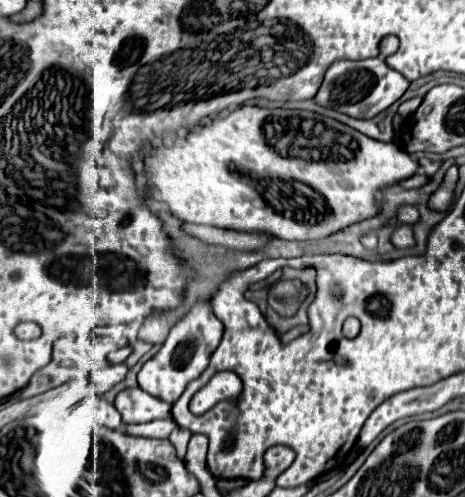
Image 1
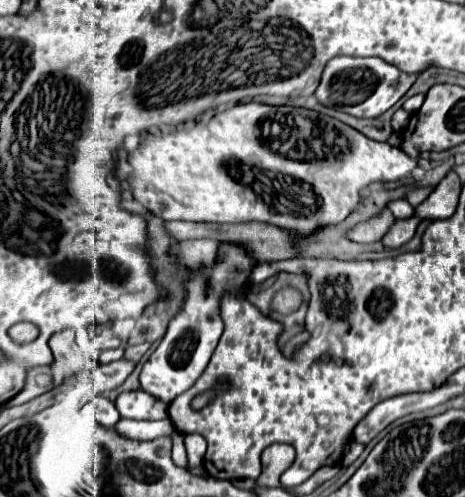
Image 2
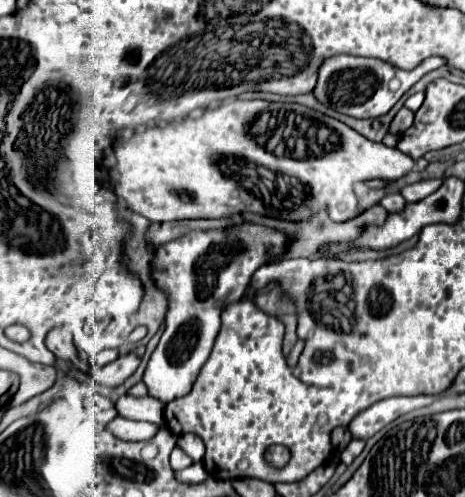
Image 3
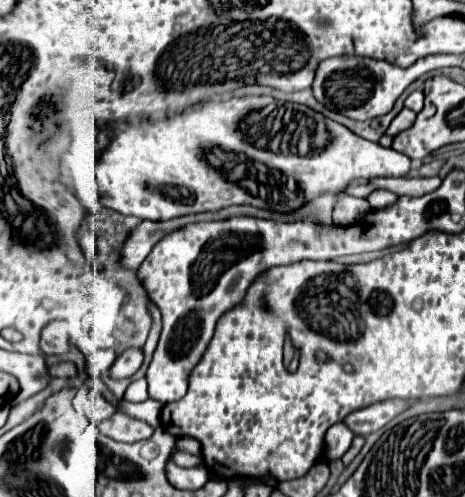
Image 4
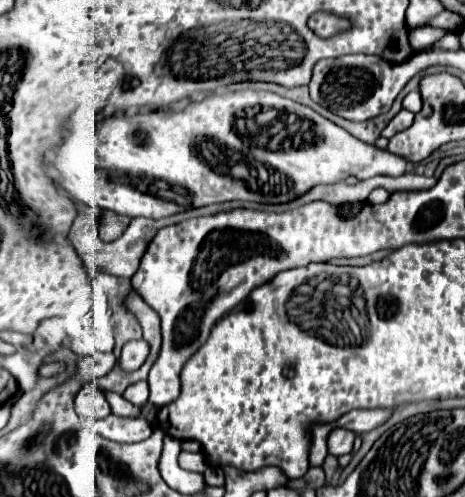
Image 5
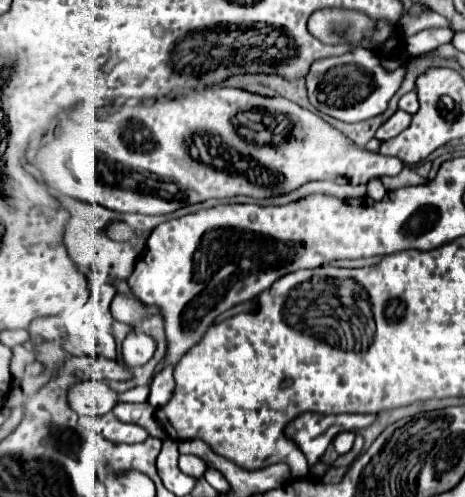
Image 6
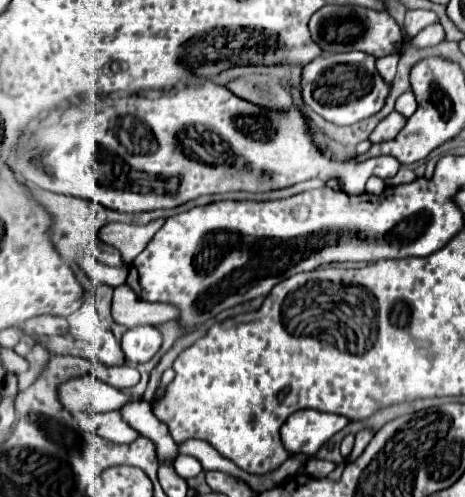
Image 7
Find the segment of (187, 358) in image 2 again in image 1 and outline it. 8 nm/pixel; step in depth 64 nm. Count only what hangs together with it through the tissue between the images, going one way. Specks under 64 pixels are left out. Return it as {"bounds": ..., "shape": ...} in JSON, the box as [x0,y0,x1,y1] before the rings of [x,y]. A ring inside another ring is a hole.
{"bounds":[138,302,224,402],"shape":[[[208,302],[196,304],[186,314],[186,318],[182,318],[170,330],[170,334],[168,334],[166,342],[162,344],[162,348],[158,350],[158,354],[154,354],[138,372],[138,384],[142,386],[142,390],[148,390],[152,396],[156,396],[164,402],[176,402],[182,396],[188,382],[198,378],[204,372],[204,368],[208,366],[212,352],[220,344],[222,328],[224,328],[222,322],[212,314]]]}

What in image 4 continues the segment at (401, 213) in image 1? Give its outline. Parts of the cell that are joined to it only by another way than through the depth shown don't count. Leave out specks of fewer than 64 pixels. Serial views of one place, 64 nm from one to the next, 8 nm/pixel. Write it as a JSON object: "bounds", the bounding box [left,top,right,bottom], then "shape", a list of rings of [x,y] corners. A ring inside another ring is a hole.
{"bounds":[368,190,398,210],"shape":[[[374,190],[372,194],[368,196],[368,202],[374,210],[380,210],[380,208],[388,208],[392,204],[396,204],[398,200],[398,194],[394,192],[388,192],[388,190]]]}

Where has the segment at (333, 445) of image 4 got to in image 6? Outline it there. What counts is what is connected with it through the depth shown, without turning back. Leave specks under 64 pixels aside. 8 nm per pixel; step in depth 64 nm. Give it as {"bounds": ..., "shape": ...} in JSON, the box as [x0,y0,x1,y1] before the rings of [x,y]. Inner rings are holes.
{"bounds":[332,432,354,454],"shape":[[[340,432],[340,434],[332,440],[332,444],[334,444],[334,450],[336,450],[338,454],[346,454],[346,452],[352,448],[352,444],[354,444],[354,432]]]}

